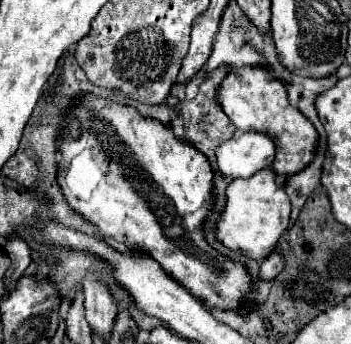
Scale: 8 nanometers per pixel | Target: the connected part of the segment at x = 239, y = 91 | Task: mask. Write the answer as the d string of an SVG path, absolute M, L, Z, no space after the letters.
M257 65L233 69L221 83L217 101L221 103L225 115L239 131L259 131L275 139L277 155L273 161L273 169L277 175L291 177L293 173L299 173L313 161L319 135L311 125L311 121L297 107L289 103L287 89L283 87L283 83L273 79L267 73L267 69Z

